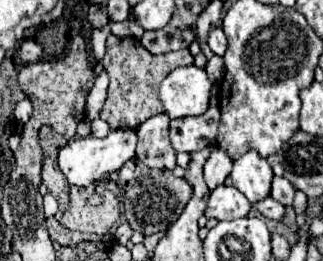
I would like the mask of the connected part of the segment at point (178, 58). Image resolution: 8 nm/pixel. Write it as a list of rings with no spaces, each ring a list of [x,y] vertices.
[[[109,36],[107,38],[107,52],[101,58],[101,66],[105,68],[109,76],[109,90],[107,90],[107,102],[101,110],[101,118],[111,126],[111,128],[137,128],[143,124],[147,118],[161,114],[163,104],[159,100],[159,86],[163,78],[179,68],[179,66],[191,66],[193,64],[193,54],[189,48],[169,52],[163,56],[151,56],[137,38],[117,38]]]

